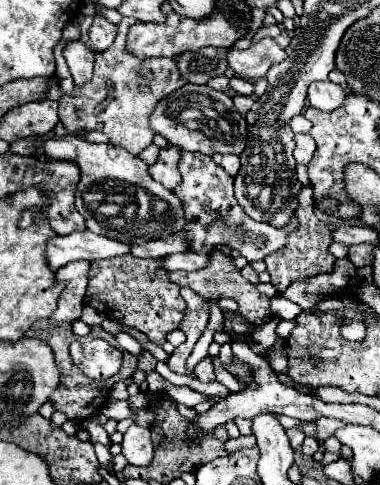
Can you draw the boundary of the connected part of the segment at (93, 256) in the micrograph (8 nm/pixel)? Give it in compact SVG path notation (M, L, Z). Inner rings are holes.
M90 230L72 232L66 236L54 236L46 242L46 260L52 272L74 260L98 260L128 254L128 246Z

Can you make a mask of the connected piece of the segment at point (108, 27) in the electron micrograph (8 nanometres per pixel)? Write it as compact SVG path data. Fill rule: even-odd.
M94 16L88 36L90 36L90 48L94 52L104 52L106 48L112 46L112 42L116 38L116 26L102 16Z

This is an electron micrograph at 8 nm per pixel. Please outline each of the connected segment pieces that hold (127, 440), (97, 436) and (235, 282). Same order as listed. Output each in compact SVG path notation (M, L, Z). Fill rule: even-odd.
M132 424L124 432L122 454L132 466L148 466L154 458L154 442L150 438L150 428Z
M91 416L90 418L83 419L81 424L85 424L92 442L100 442L100 444L104 444L104 446L110 446L110 444L112 444L112 442L110 442L108 432L104 430L104 426L99 422L97 416Z
M218 250L212 252L208 266L204 266L196 272L168 272L168 278L178 286L192 288L204 300L210 300L210 298L232 298L232 300L236 300L238 302L238 314L244 318L244 322L250 330L268 324L270 318L272 318L272 314L270 314L270 296L258 292L256 286L244 279L240 270L232 264L232 258L224 256Z

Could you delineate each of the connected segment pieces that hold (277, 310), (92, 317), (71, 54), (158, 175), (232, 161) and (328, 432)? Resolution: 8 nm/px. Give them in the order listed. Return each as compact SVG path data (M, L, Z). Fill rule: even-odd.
M274 296L274 298L272 298L272 314L274 314L274 316L278 316L278 318L282 318L282 320L292 320L292 318L296 318L300 312L302 312L302 308L298 308L296 304L288 302L286 298L282 298L282 296Z
M84 305L80 319L92 327L94 325L100 325L104 320L104 316L91 306Z
M80 40L70 42L64 48L64 58L68 62L70 74L74 78L76 86L88 84L88 80L92 80L92 64L94 64L94 52Z
M166 148L160 150L158 162L150 166L150 176L160 182L164 188L174 190L180 184L180 172L178 172L178 160L180 160L180 148Z
M216 154L216 156L212 156L214 158L214 162L218 164L218 166L222 166L230 176L236 176L236 172L240 170L240 158L238 156L234 156L234 154Z
M320 418L320 420L316 420L316 438L320 442L324 442L336 432L336 428L342 428L342 426L344 426L344 422L340 422L336 418Z

